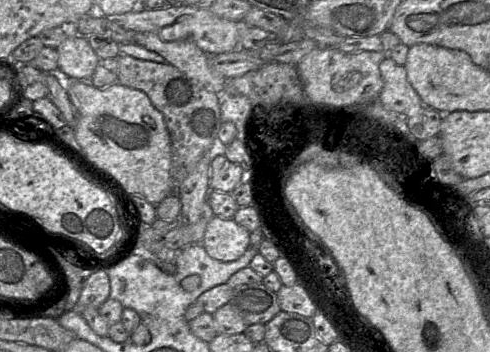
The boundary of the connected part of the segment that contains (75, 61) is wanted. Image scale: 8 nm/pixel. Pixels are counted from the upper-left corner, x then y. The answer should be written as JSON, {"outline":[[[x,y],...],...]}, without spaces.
{"outline":[[[68,29],[68,36],[56,49],[58,74],[63,79],[90,81],[100,59],[86,37]]]}

